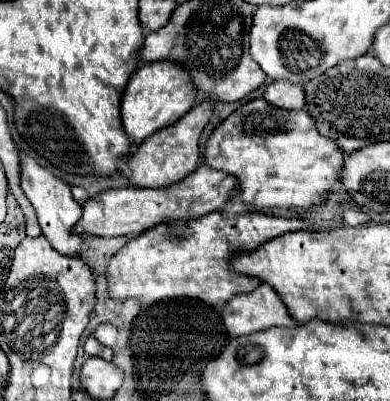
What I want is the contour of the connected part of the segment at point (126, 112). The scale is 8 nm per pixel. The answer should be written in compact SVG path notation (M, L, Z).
M147 62L135 70L123 94L121 116L125 132L135 142L135 146L139 146L147 136L155 134L163 126L175 124L183 114L193 108L195 100L195 84L191 82L191 74L187 74L183 66L179 66L177 62Z

